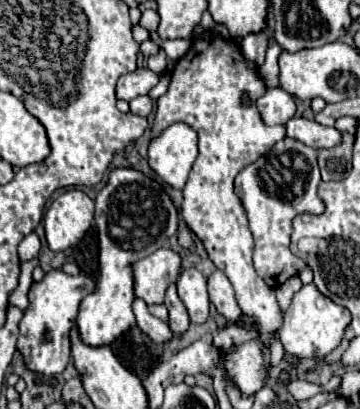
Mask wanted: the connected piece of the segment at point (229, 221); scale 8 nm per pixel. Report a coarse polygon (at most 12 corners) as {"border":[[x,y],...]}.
{"border":[[195,38],[157,100],[199,134],[183,218],[267,346],[283,322],[253,268],[241,168],[277,140],[231,38]]}

